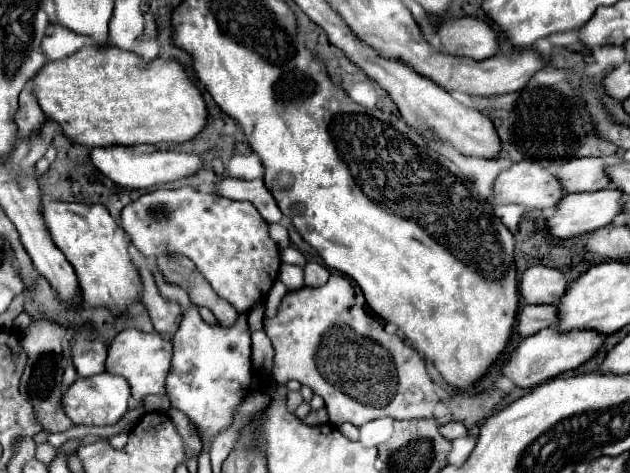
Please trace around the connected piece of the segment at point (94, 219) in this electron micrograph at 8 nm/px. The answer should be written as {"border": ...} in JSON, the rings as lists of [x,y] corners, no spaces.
{"border":[[[45,202],[43,204],[43,218],[51,232],[51,238],[55,246],[65,254],[65,258],[75,268],[79,288],[83,292],[83,300],[89,306],[105,306],[117,316],[127,310],[129,304],[137,302],[137,296],[141,292],[141,280],[137,274],[137,268],[133,266],[129,252],[127,252],[127,240],[123,236],[123,230],[115,224],[111,214],[103,204],[77,204],[77,202]]]}

